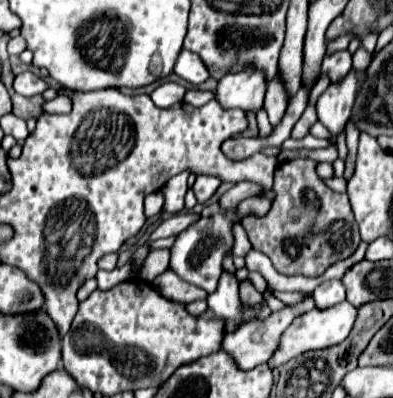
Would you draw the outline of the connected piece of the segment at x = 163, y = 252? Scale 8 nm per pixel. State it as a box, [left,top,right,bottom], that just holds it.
[140,249,170,282]

